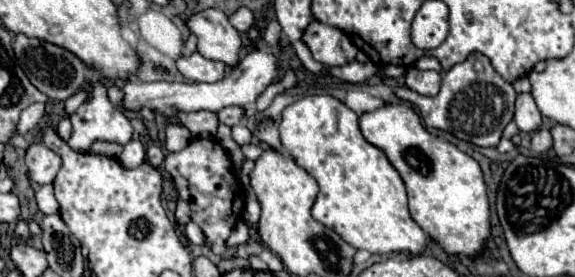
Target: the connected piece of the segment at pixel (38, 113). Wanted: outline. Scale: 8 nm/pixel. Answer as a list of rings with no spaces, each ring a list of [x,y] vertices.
[[[32,103],[30,107],[26,107],[18,121],[18,133],[26,133],[26,131],[38,127],[44,117],[44,109],[46,109],[46,103]]]

